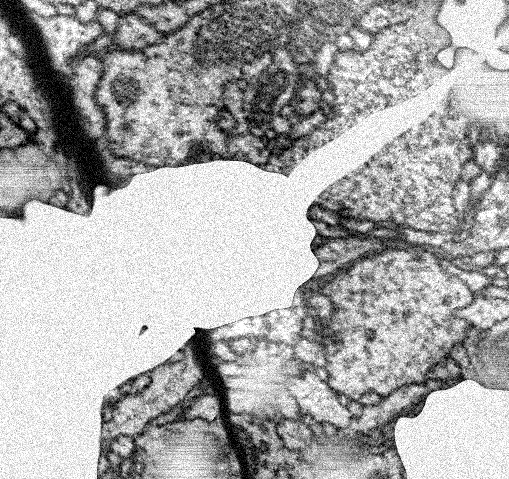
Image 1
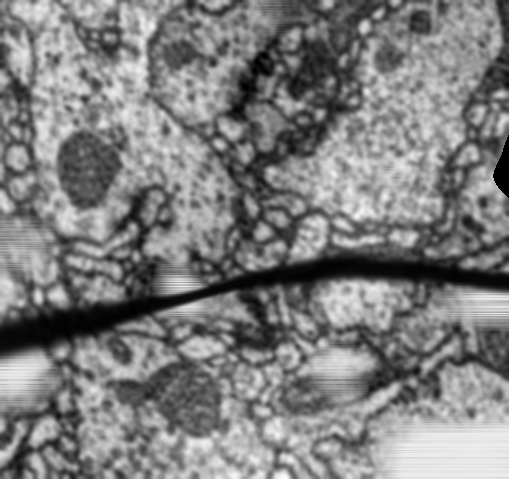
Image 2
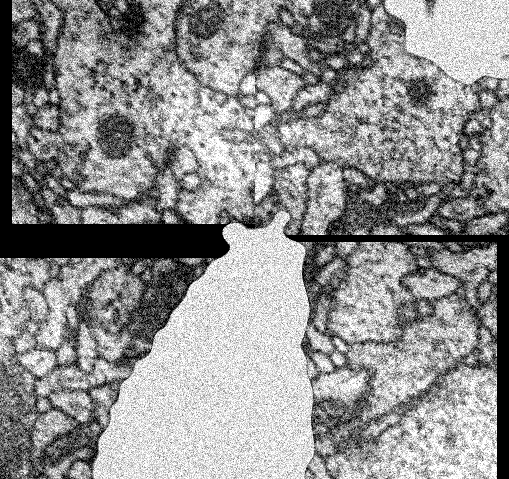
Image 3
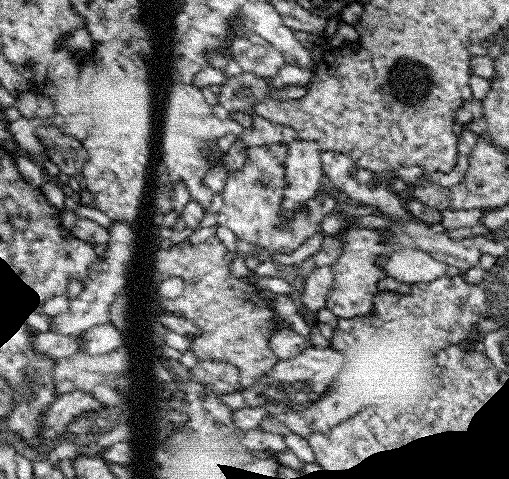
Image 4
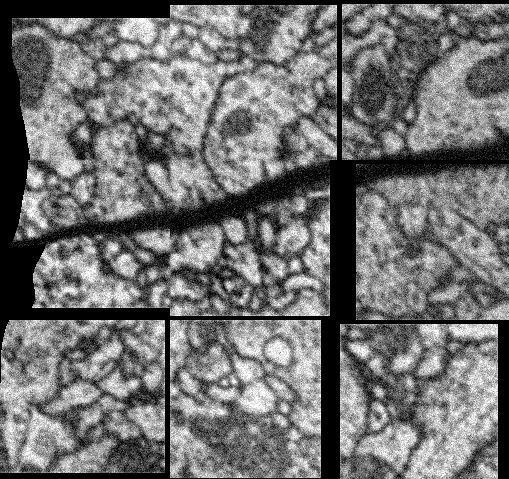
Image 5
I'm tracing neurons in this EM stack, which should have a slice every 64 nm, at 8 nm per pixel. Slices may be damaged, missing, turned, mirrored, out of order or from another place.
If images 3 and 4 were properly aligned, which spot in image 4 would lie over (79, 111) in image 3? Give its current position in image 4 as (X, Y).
(110, 127)

